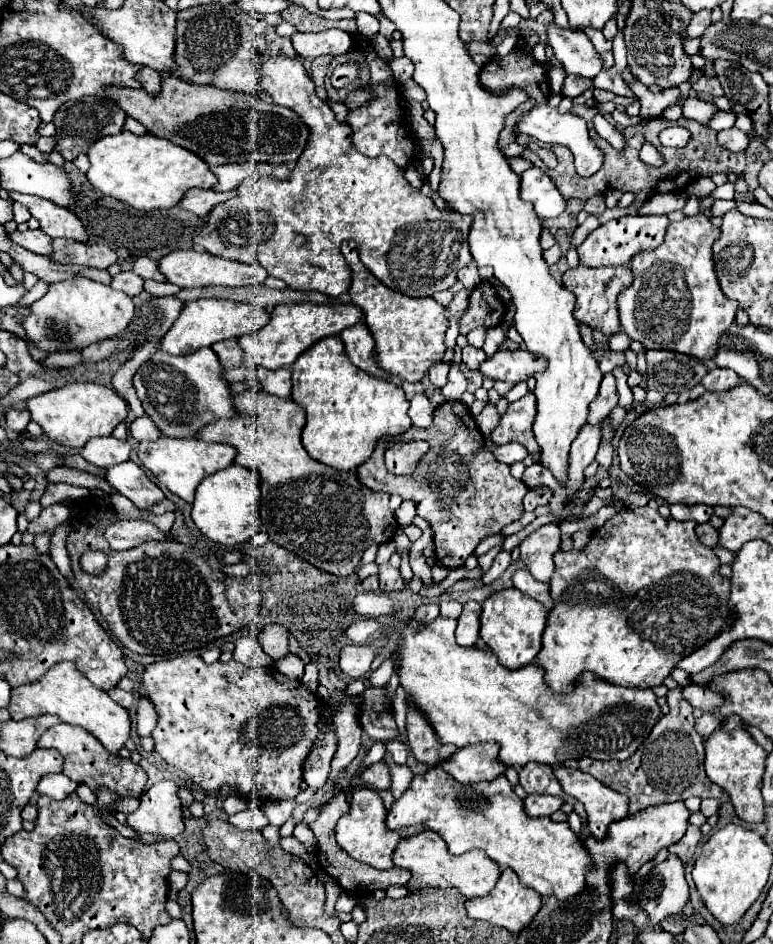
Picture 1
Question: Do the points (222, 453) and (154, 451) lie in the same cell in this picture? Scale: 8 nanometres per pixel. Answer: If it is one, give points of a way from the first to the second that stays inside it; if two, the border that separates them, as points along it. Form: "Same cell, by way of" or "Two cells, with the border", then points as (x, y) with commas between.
Same cell, by way of (191, 459)

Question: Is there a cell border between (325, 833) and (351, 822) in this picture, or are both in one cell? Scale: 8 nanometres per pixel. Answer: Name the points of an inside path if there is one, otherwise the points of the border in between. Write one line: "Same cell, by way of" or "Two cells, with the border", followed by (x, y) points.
Two cells, with the border (349, 801), (349, 811), (339, 818), (335, 826), (337, 844), (351, 858), (363, 864), (368, 864), (377, 870), (390, 870), (394, 866)

